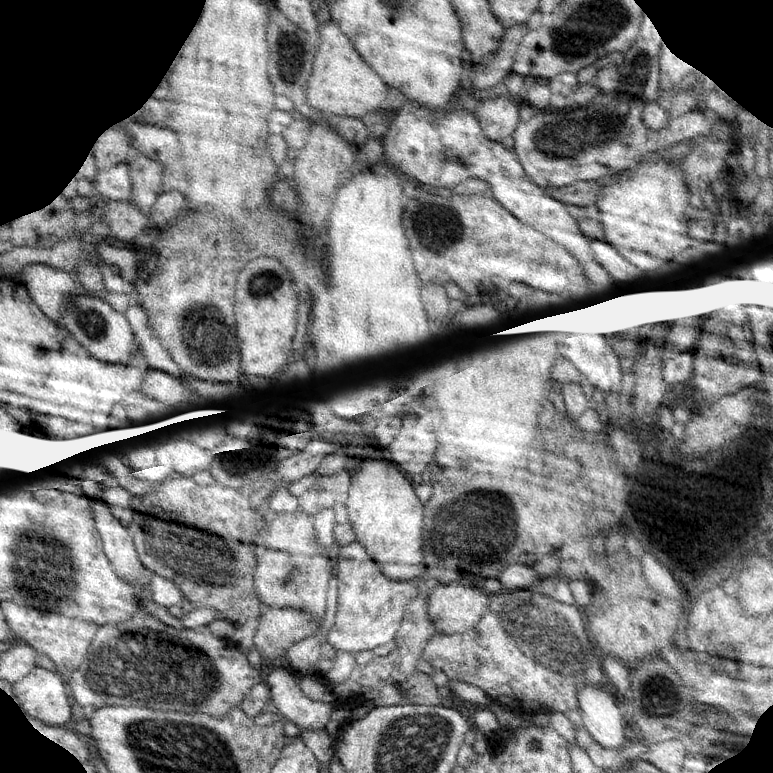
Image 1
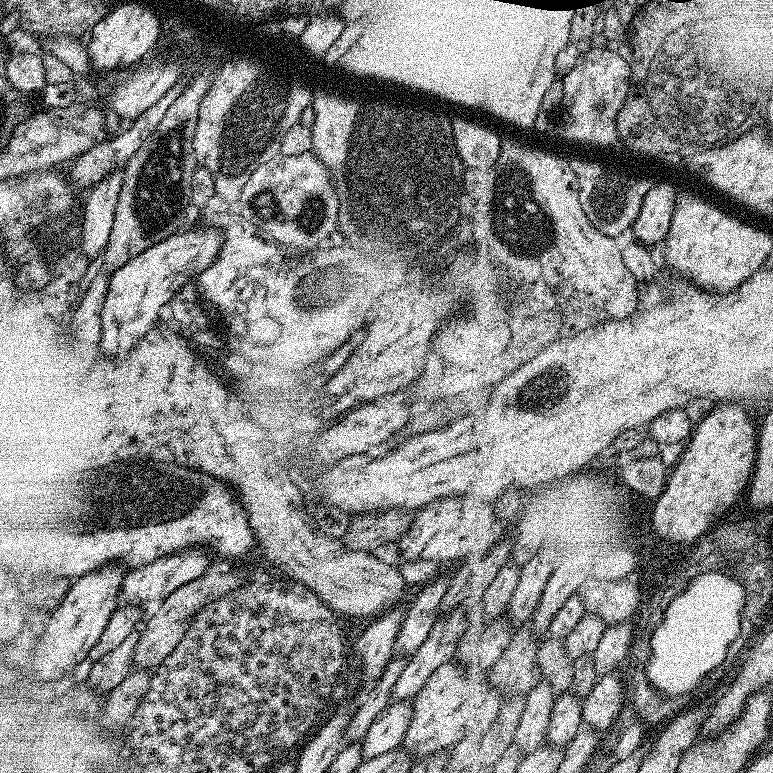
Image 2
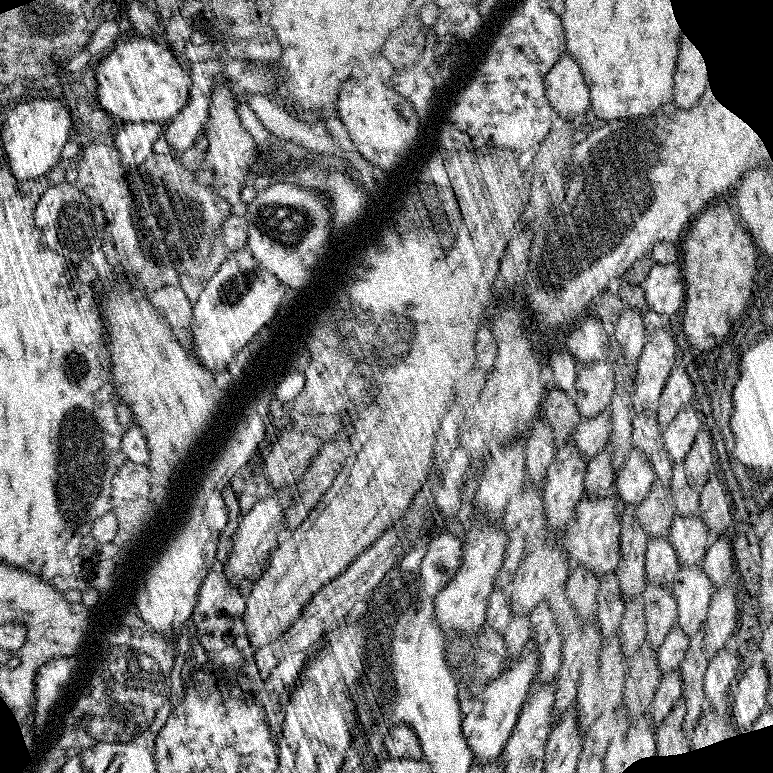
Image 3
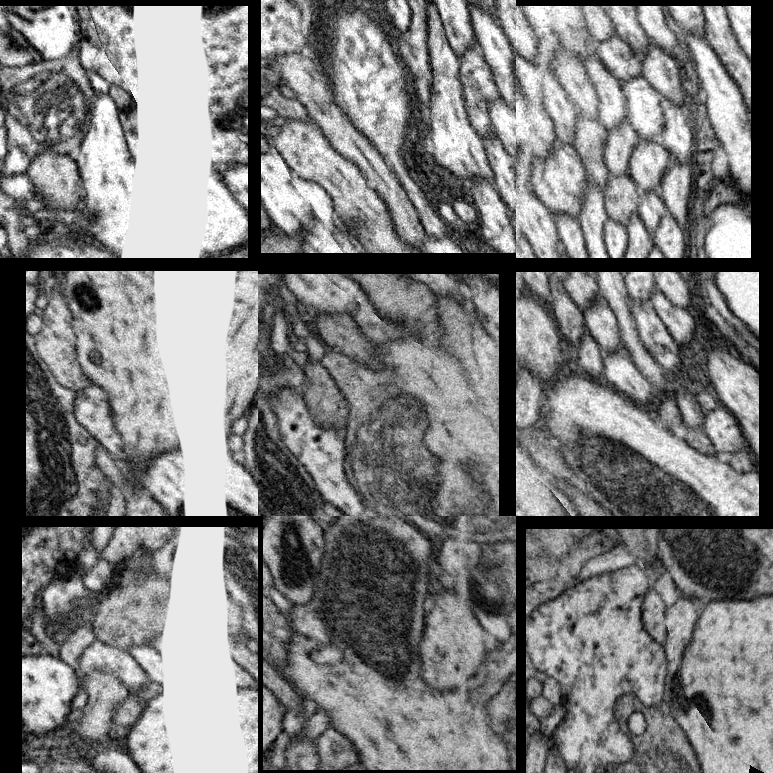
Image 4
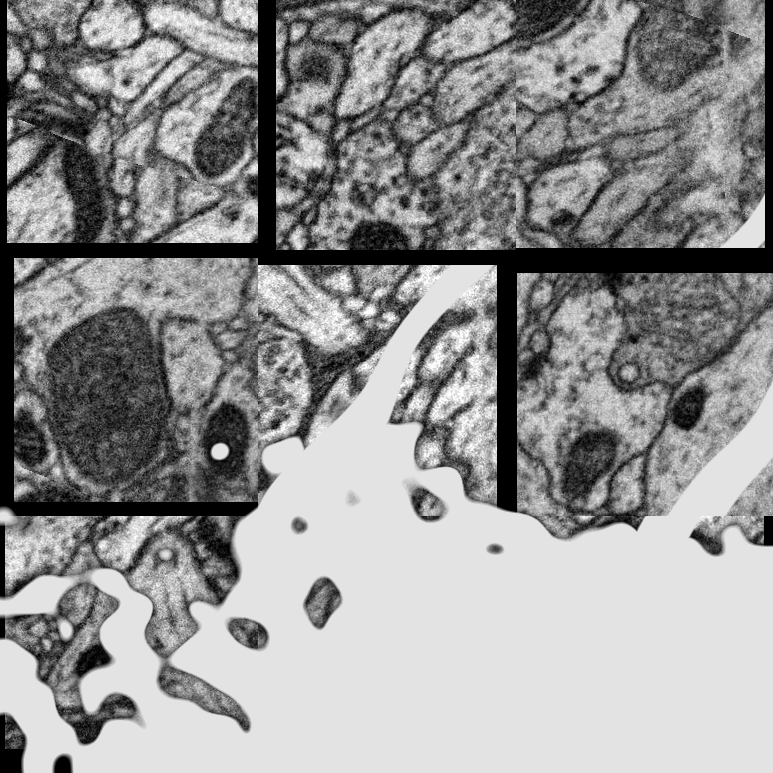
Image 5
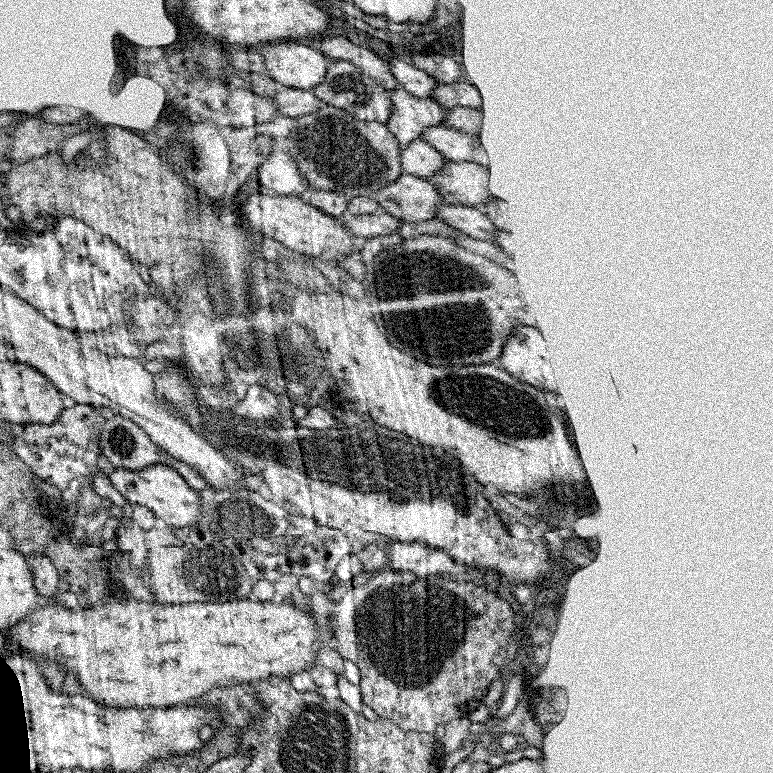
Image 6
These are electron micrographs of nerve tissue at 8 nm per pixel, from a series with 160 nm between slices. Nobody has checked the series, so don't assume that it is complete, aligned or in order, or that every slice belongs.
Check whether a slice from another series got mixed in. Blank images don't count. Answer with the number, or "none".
1

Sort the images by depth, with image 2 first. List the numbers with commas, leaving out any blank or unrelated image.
2, 5, 4, 3, 6

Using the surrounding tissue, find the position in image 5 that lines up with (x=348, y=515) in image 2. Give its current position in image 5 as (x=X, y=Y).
(x=337, y=273)

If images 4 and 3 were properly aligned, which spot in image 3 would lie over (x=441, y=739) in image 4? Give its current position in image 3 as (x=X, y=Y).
(x=343, y=41)

